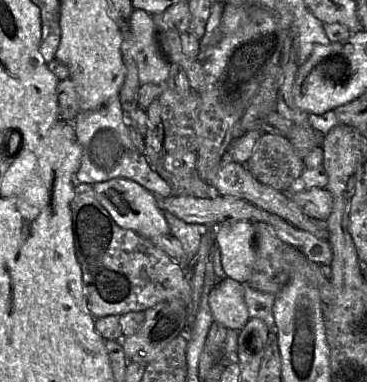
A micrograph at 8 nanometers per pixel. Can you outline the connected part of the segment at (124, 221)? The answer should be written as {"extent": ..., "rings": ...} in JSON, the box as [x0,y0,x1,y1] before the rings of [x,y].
{"extent":[92,177,170,240],"rings":[[[117,177],[92,185],[97,200],[120,227],[132,230],[149,240],[160,235],[170,235],[169,224],[164,211],[158,206],[156,196],[138,183]]]}

